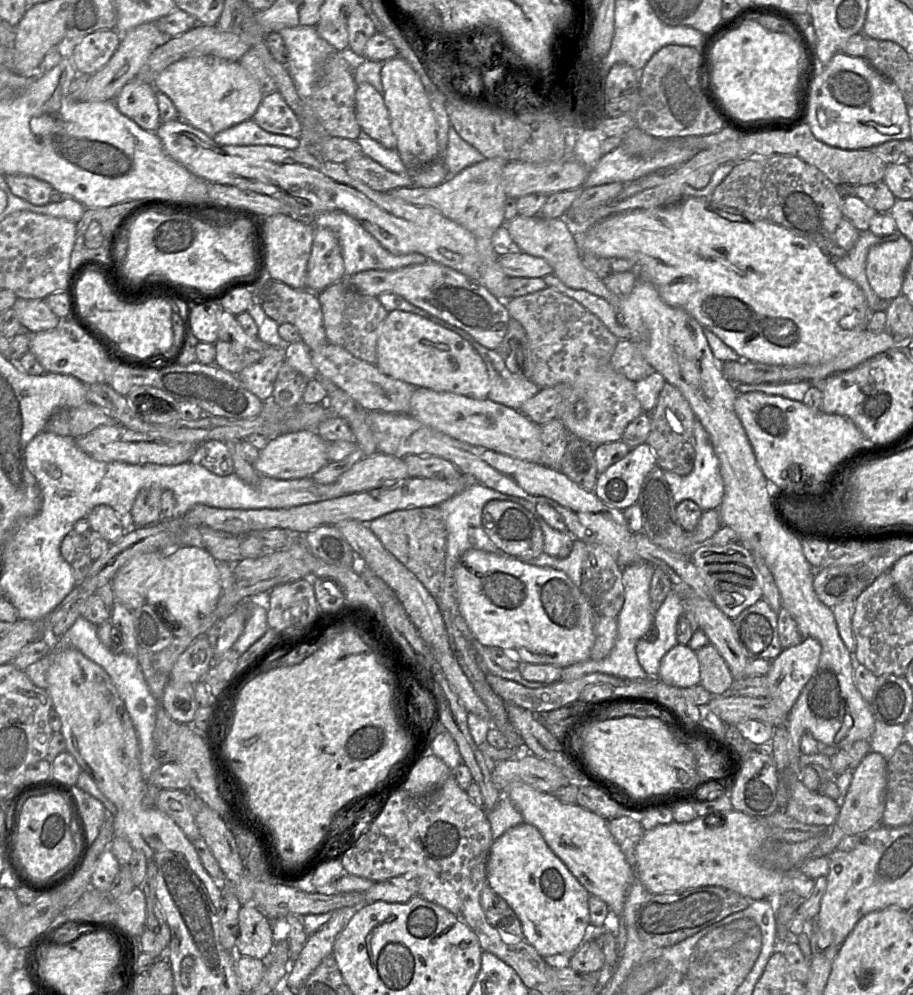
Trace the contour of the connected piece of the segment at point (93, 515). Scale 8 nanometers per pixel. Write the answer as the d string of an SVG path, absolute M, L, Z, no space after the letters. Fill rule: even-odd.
M108 505L95 506L86 516L90 524L90 530L96 532L110 544L118 541L131 527L126 519L121 518Z

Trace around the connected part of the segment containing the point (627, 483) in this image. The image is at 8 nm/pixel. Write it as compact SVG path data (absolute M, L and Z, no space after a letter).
M647 443L635 446L626 456L598 475L594 492L605 504L623 511L637 503L643 480L656 465L656 455Z

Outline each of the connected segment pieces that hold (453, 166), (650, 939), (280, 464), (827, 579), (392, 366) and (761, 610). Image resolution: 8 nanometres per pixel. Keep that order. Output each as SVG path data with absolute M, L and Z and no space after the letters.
M453 126L448 131L448 145L443 157L443 164L449 175L453 176L468 166L486 159L476 148L463 140Z
M702 886L684 891L656 894L643 903L637 911L637 932L647 946L673 946L725 917L746 909L751 901L754 900L720 886Z
M301 430L270 438L253 466L261 476L289 480L312 476L328 462L328 442L315 430Z
M838 565L815 572L813 588L819 600L832 608L845 600L855 600L868 586L865 565Z
M401 310L388 312L377 342L378 369L391 378L437 392L451 392L485 399L490 390L486 365L477 351L461 336L428 319Z
M765 599L758 600L733 620L735 637L749 660L774 660L783 651L778 634L778 613Z

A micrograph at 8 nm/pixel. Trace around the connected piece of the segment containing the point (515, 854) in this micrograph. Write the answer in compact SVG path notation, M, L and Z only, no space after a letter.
M529 823L508 829L492 842L487 859L487 884L513 909L521 922L524 940L543 958L559 961L570 957L596 931L590 923L589 892L549 848L541 832Z

